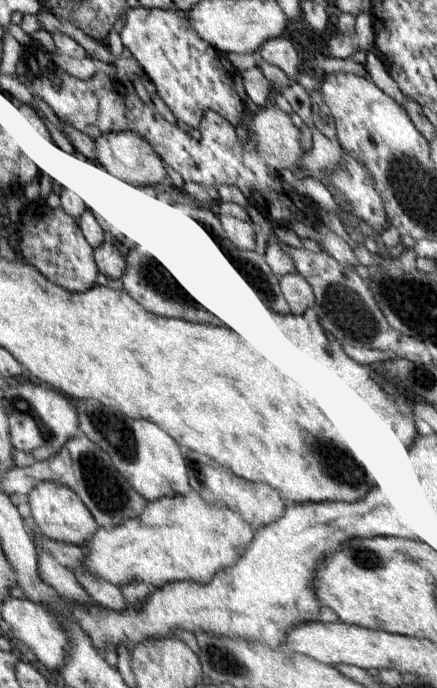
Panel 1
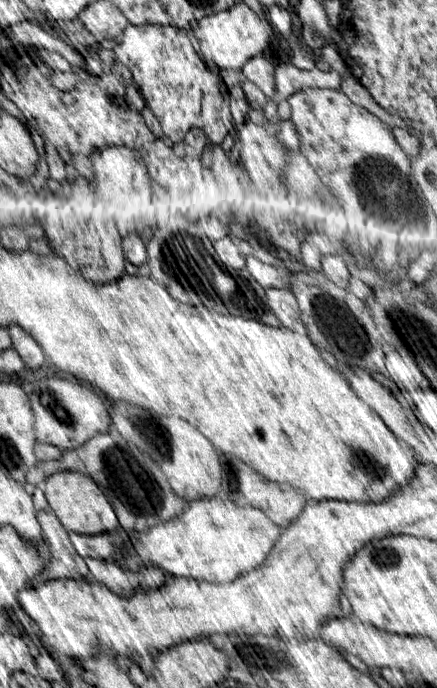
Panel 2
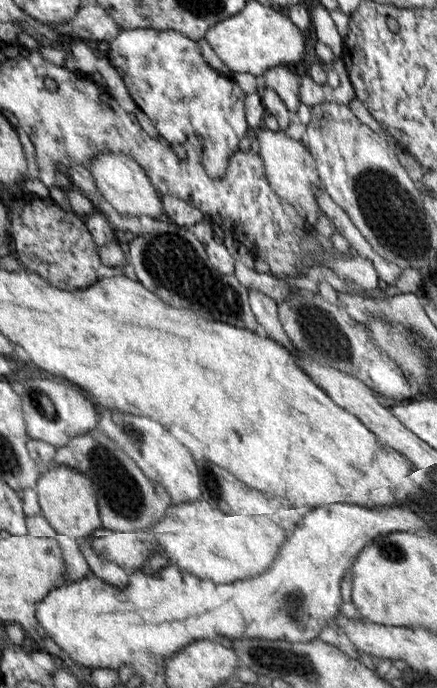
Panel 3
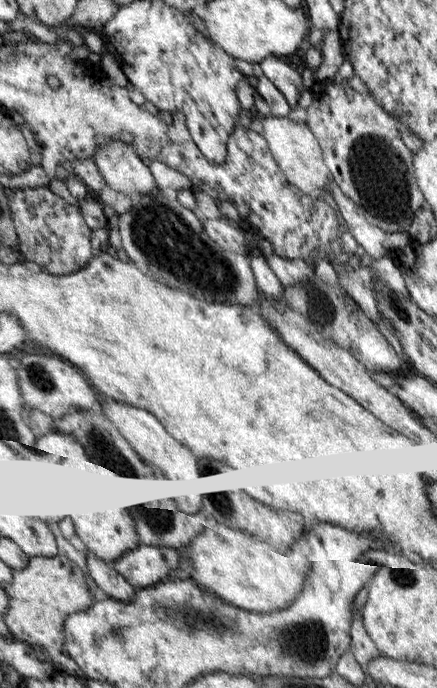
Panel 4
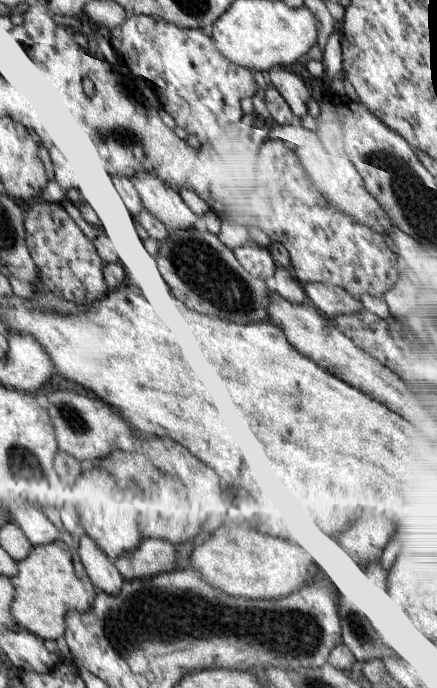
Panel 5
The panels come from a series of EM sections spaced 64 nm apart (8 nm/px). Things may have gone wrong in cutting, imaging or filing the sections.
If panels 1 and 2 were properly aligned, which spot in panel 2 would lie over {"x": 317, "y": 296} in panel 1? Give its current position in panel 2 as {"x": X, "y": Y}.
{"x": 303, "y": 308}

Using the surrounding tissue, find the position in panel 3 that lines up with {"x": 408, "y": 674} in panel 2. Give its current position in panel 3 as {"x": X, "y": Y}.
{"x": 403, "y": 660}

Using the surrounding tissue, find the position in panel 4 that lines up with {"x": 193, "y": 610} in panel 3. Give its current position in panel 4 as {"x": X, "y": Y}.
{"x": 205, "y": 634}

